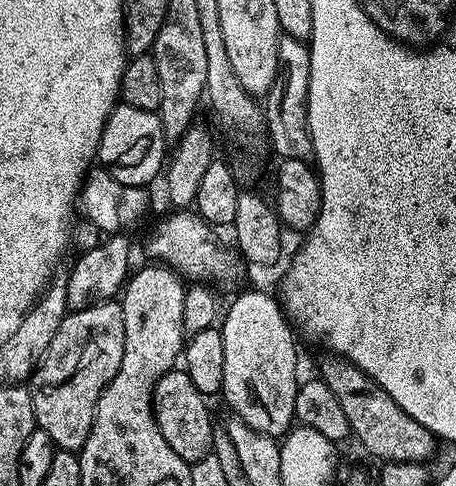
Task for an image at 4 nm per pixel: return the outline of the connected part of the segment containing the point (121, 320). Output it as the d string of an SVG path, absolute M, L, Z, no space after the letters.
M118 299L102 300L88 308L68 311L53 342L29 381L38 431L49 434L56 449L78 453L89 438L97 402L111 379L121 370L125 350L125 318Z

